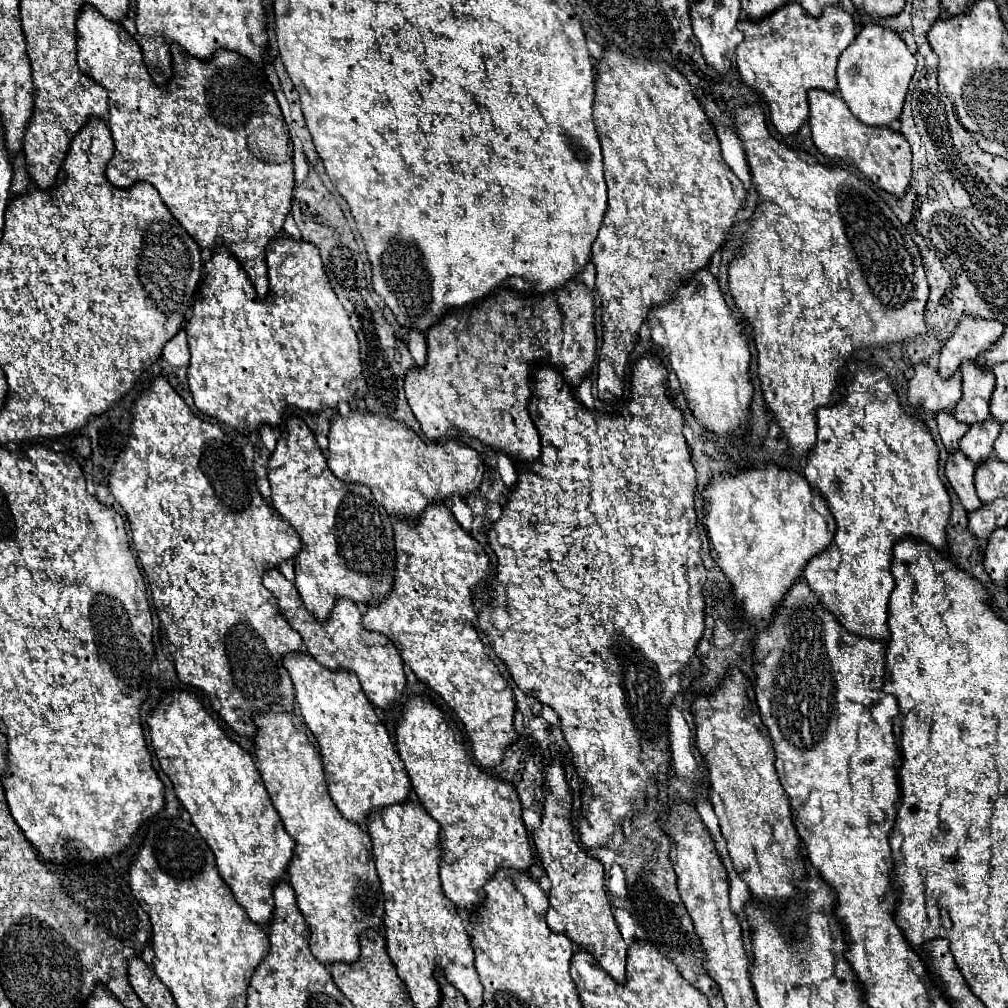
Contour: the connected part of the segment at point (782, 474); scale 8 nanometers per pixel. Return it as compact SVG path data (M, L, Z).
M775 464L753 466L739 470L735 476L713 474L709 486L703 492L703 512L705 512L705 528L711 542L711 556L723 570L723 574L733 584L733 594L737 606L749 622L761 618L765 622L771 620L771 612L779 608L785 592L795 582L797 576L803 574L805 564L811 556L819 554L827 548L835 536L835 518L829 512L827 502L823 506L815 506L815 496L821 496L799 472L779 468Z

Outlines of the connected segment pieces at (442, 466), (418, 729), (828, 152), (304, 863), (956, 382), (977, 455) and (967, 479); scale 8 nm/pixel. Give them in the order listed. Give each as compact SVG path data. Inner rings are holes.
M351 410L351 414L345 418L341 414L335 414L329 426L329 458L327 466L333 472L333 476L345 480L345 482L359 482L371 488L373 496L379 500L379 504L385 506L385 510L391 516L407 516L409 522L415 522L415 518L421 516L425 506L433 500L447 500L453 494L465 496L479 488L483 480L483 460L481 456L467 444L459 440L447 440L447 442L427 442L419 438L413 430L409 430L407 424L397 422L383 414L371 414L367 410Z
M417 694L409 696L409 700L407 700L407 702L403 704L403 708L401 708L401 718L399 718L399 722L395 724L395 736L397 736L397 752L399 752L399 756L401 756L403 764L405 764L405 768L407 768L407 774L409 774L409 780L411 780L413 790L415 790L419 802L421 802L421 804L425 806L425 810L439 822L439 828L441 828L441 830L439 830L439 848L441 848L443 856L441 856L439 874L441 874L441 884L443 884L445 896L447 896L455 906L461 906L463 910L471 912L473 906L481 904L481 900L483 900L483 894L485 894L485 892L483 892L483 884L485 884L487 880L491 880L499 868L511 866L511 868L515 868L515 870L523 870L523 872L525 872L525 870L529 870L529 866L533 864L533 852L531 852L531 848L529 848L527 830L525 830L525 824L523 824L523 820L521 820L521 802L519 802L519 796L517 796L517 792L512 784L507 784L503 778L497 778L497 776L487 774L487 772L481 770L477 764L473 764L473 760L467 756L465 742L463 742L463 734L461 734L461 730L457 728L455 720L453 720L447 712L443 712L437 704L433 704L427 696L417 696Z
M809 90L809 124L813 142L827 158L855 164L869 180L893 196L903 196L911 180L911 148L901 132L887 126L867 126L857 120L835 92Z
M257 712L253 716L253 724L257 726L255 734L255 758L259 762L259 772L263 776L263 784L277 808L287 834L295 840L293 858L289 862L289 884L295 890L297 906L307 920L311 930L311 952L313 956L331 966L333 962L353 962L359 956L359 932L365 928L381 928L383 922L383 892L379 884L379 876L375 872L371 838L367 832L341 816L335 802L327 792L327 784L323 780L323 764L319 758L319 746L311 736L307 724L293 712Z
M919 362L915 364L915 376L909 380L907 394L913 408L919 406L931 414L953 410L961 398L961 372L957 370L949 380L941 380L935 368L927 362Z
M989 416L989 420L983 420L981 424L971 424L969 432L959 440L959 448L975 462L983 462L993 452L993 442L999 436L999 424Z
M961 450L949 452L945 464L945 476L967 512L973 512L981 506L981 500L973 486L973 474L975 474L975 464Z

